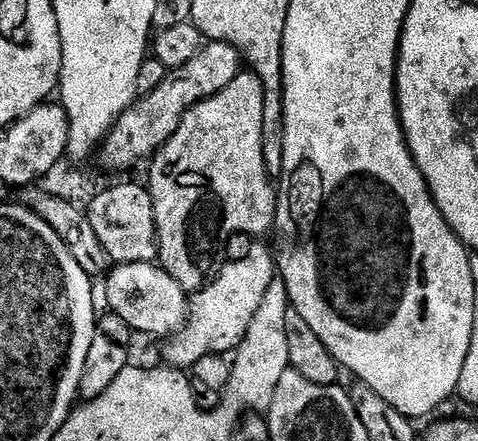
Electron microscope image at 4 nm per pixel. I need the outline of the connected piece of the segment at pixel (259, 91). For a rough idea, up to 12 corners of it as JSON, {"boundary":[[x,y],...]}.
{"boundary":[[262,81],[195,103],[150,160],[158,263],[185,293],[275,228]]}

